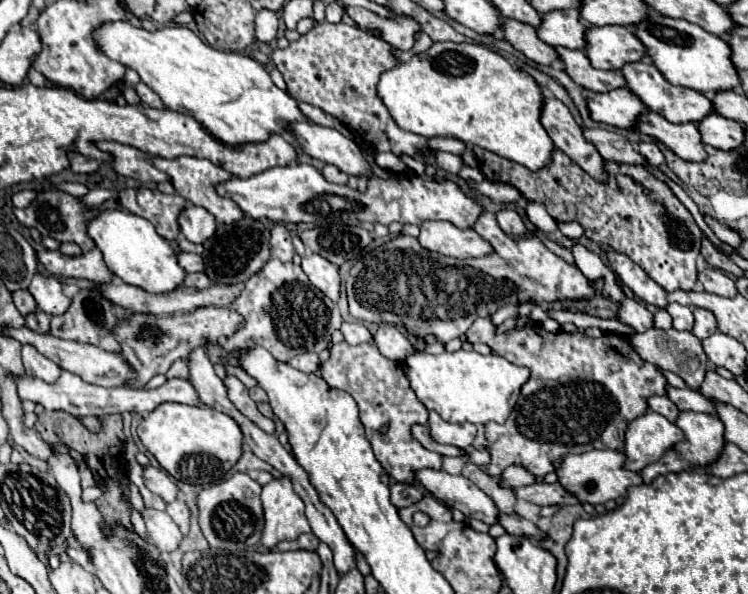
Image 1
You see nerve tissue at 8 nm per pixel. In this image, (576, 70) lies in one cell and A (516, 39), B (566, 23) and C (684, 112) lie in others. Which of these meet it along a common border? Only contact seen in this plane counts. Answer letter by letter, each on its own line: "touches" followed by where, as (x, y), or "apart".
A: touches (556, 52)
B: touches (568, 47)
C: touches (623, 78)

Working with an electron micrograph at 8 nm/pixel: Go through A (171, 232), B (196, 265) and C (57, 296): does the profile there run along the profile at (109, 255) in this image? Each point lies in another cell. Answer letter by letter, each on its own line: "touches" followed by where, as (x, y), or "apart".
A: touches (148, 221)
B: touches (179, 265)
C: apart

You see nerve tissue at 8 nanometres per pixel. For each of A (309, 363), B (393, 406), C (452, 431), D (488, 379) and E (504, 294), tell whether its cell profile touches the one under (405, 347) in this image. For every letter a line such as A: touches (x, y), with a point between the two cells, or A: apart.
A: apart
B: touches (384, 355)
C: apart
D: touches (408, 356)
E: touches (397, 327)

